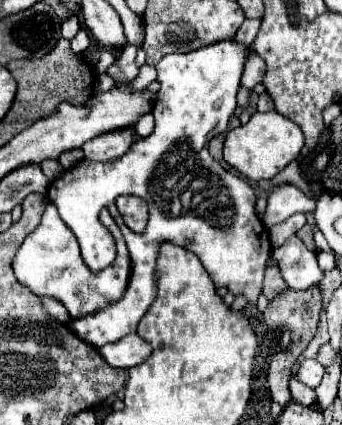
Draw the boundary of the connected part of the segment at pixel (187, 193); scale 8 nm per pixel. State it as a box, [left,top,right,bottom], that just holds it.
[48,41,270,349]

